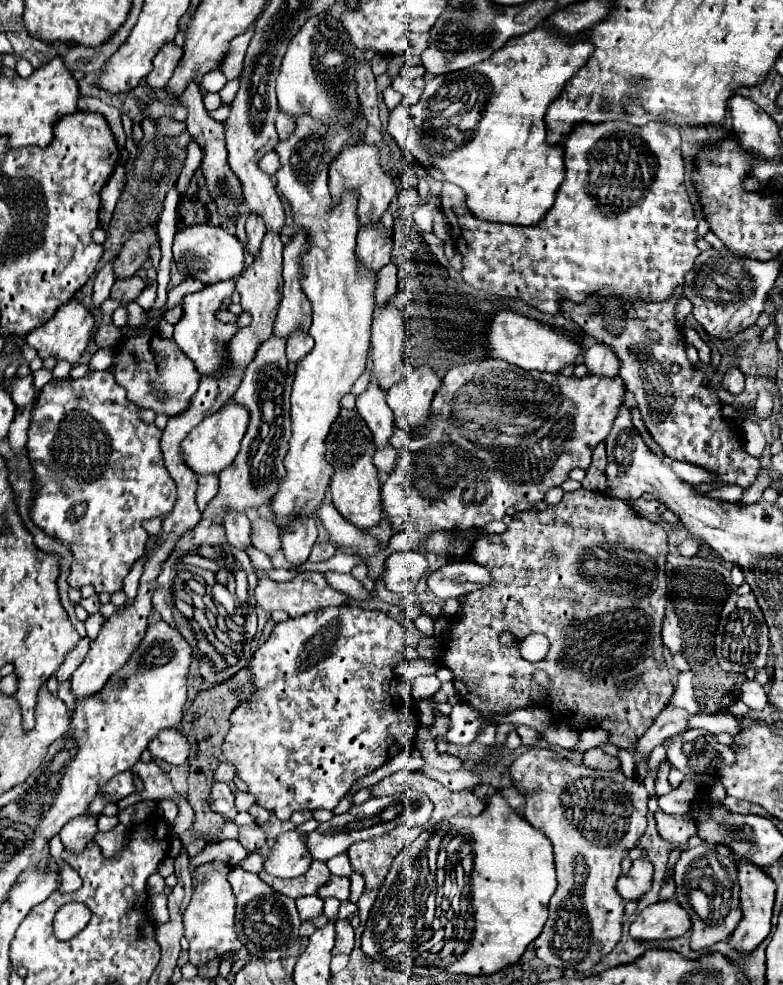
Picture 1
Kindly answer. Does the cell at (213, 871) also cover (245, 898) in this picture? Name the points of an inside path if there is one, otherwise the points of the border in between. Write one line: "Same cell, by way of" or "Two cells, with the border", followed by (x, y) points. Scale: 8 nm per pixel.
Two cells, with the border (231, 866), (227, 879), (235, 896), (235, 929), (238, 940), (243, 944), (243, 947)

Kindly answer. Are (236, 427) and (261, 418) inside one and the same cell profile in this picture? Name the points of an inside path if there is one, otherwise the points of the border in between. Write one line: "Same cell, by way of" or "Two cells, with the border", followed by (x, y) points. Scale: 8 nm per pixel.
Two cells, with the border (228, 466), (232, 464), (236, 459), (237, 453), (240, 451), (241, 441), (247, 434), (251, 416), (251, 412), (245, 404), (238, 404), (233, 399)

